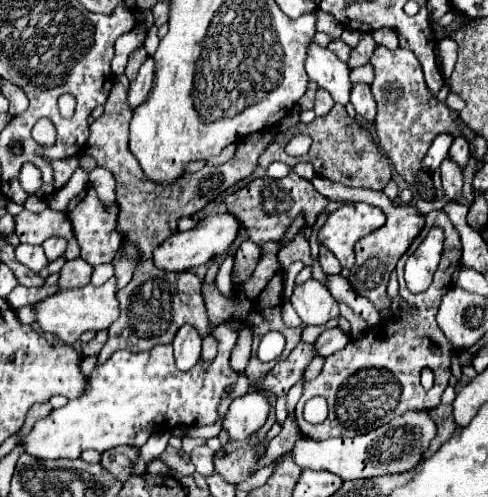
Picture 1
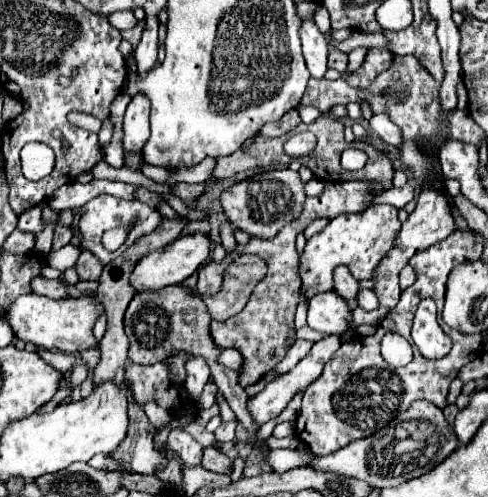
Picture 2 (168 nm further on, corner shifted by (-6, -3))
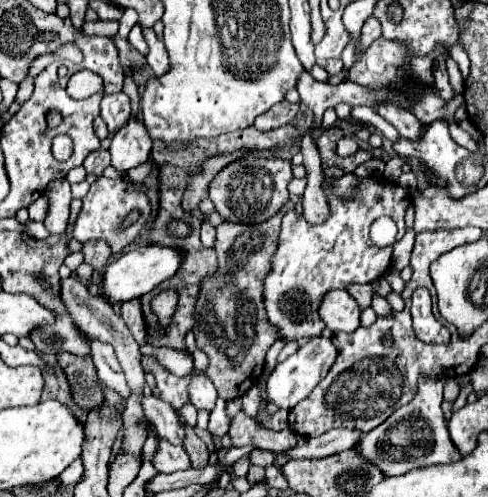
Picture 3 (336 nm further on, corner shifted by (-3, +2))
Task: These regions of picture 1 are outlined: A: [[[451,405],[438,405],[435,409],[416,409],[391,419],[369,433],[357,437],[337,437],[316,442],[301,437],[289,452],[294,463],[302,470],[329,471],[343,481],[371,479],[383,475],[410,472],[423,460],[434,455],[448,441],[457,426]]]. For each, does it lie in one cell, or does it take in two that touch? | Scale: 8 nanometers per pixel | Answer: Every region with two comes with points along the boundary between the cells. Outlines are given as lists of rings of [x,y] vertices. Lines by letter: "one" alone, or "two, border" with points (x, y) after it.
A: two, border (429, 410), (428, 414), (435, 424), (436, 431), (424, 452), (423, 459)

